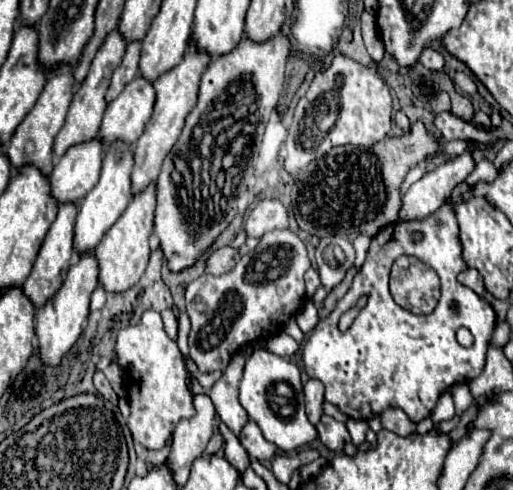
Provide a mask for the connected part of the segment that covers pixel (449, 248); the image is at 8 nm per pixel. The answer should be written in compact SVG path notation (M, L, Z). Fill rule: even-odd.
M449 199L429 217L415 219L415 221L389 223L371 239L367 259L361 267L361 271L355 275L353 287L345 293L345 297L337 303L337 307L325 319L319 319L317 327L309 333L309 337L303 345L305 371L309 377L321 379L321 383L325 385L325 401L337 405L349 419L367 421L375 415L381 415L389 407L397 407L413 423L419 423L431 415L437 399L449 387L453 387L457 383L469 383L471 379L475 379L483 371L485 353L489 349L489 339L491 339L491 333L495 329L495 311L475 291L471 291L469 287L465 287L457 281L457 275L467 269L467 263L461 257L461 251L463 251L463 247L459 243L457 217L455 217L453 203ZM415 231L421 231L425 235L423 241L413 241ZM401 255L415 255L417 259L421 259L425 265L429 265L441 277L441 301L433 313L415 317L413 313L409 313L407 309L399 307L393 301L393 297L389 293L389 273L391 273L393 261ZM363 293L369 293L369 303L359 311L359 315L355 317L355 321L351 323L351 327L345 333L339 331L339 327L337 327L339 317L347 309L355 307L357 299ZM459 327L467 327L475 337L475 343L469 349L461 347L455 339L455 333Z

